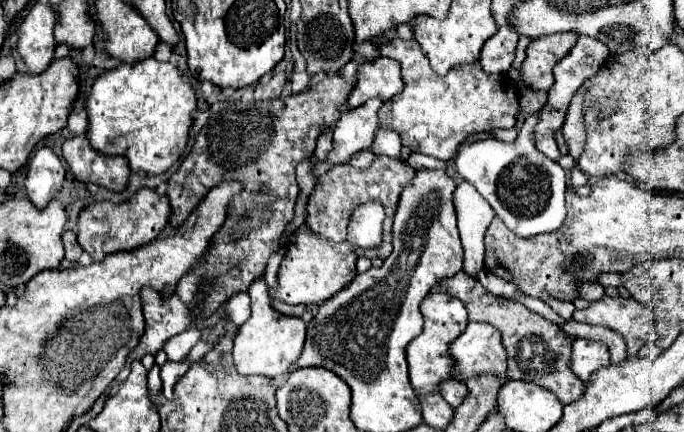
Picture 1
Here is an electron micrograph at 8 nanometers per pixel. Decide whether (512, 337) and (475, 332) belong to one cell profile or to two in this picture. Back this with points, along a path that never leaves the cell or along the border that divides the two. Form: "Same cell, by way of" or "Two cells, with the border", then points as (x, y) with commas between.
Two cells, with the border (470, 321), (488, 322), (489, 324), (495, 326), (495, 328), (499, 329), (499, 332), (502, 334), (502, 343), (505, 347), (508, 356), (508, 381)

